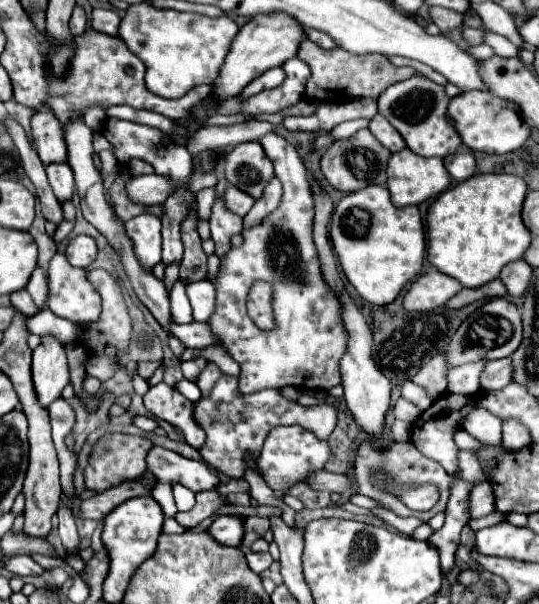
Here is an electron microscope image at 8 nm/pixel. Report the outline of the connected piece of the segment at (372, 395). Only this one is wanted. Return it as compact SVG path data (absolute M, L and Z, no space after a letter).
M343 290L341 294L335 294L339 308L341 308L341 320L343 320L343 328L349 336L347 340L347 350L341 358L341 378L343 378L343 388L345 388L345 402L349 406L349 410L353 412L357 424L371 436L377 436L383 428L383 418L385 412L389 408L389 396L391 396L391 382L383 376L383 372L379 372L379 368L375 366L373 358L371 358L371 328L365 322L363 314L357 310L355 302L351 300L349 292Z

